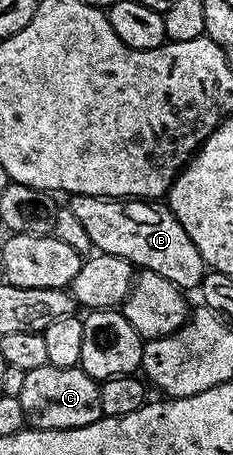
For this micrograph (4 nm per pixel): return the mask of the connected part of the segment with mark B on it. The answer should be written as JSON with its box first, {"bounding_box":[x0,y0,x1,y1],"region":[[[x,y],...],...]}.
{"bounding_box":[69,196,205,290],"region":[[[71,196],[69,206],[89,233],[92,249],[125,258],[136,269],[161,274],[161,278],[169,278],[169,282],[184,290],[202,285],[205,265],[201,250],[193,246],[193,238],[185,234],[185,226],[177,222],[170,208],[142,198],[105,196]]]}

